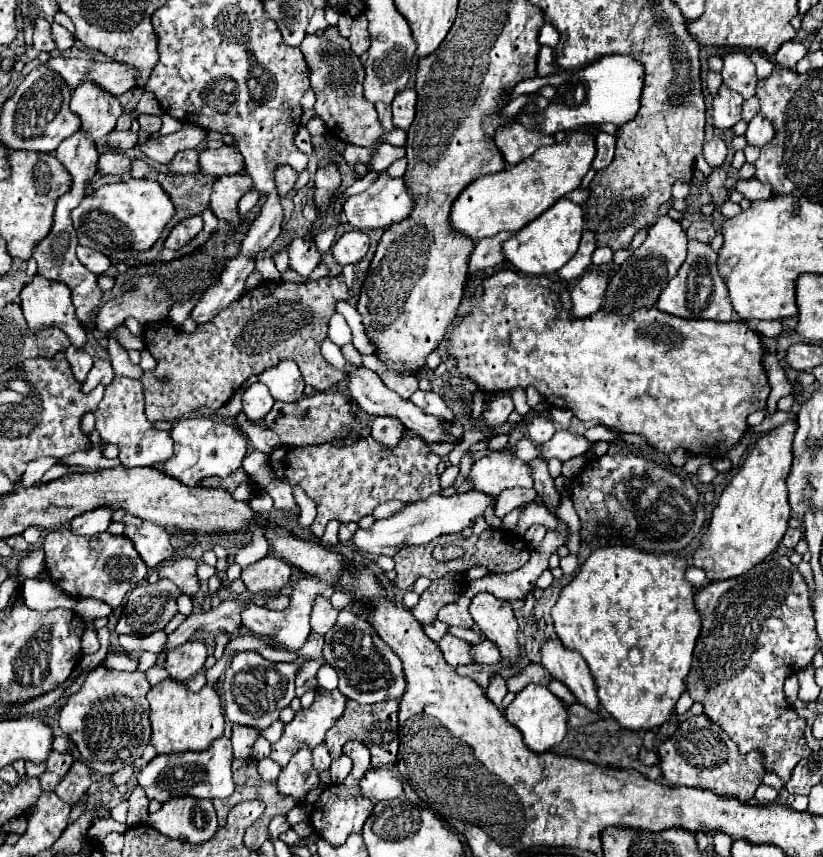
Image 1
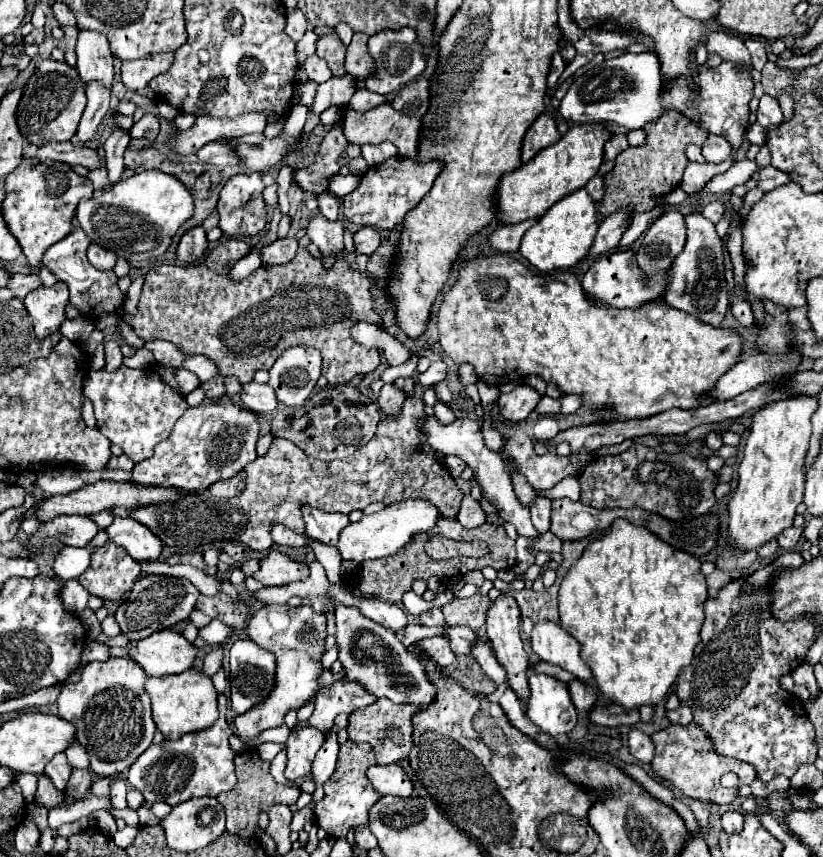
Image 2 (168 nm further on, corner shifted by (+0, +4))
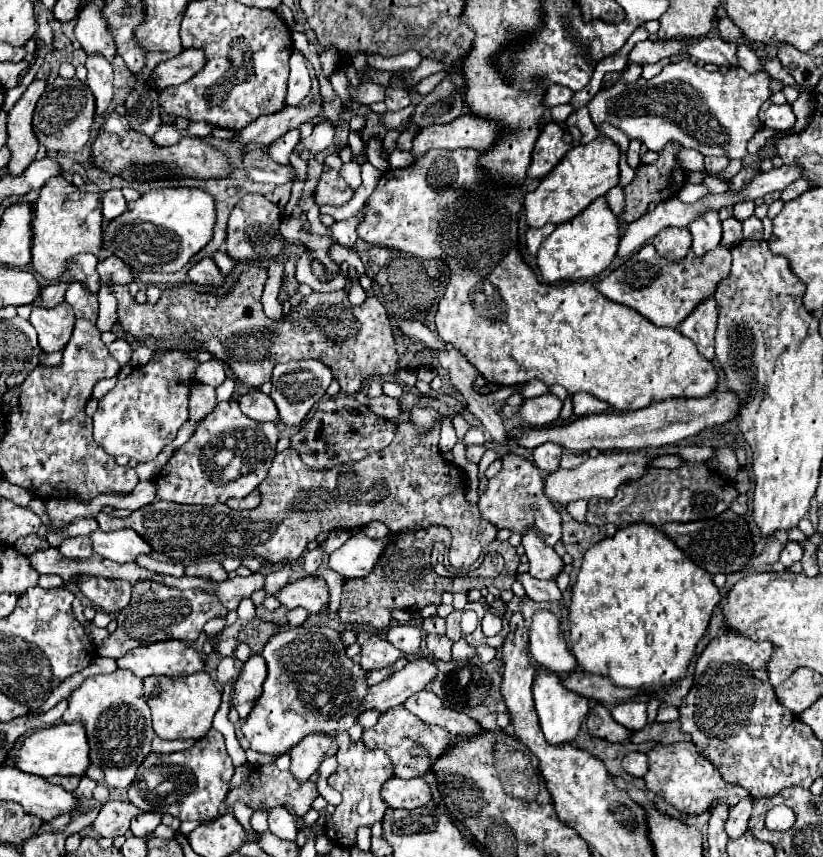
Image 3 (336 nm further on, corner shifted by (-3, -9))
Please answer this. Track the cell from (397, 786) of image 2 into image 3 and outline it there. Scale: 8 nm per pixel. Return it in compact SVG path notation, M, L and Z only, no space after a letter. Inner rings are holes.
M394 776L382 786L382 798L392 809L413 810L432 800L432 790L424 778L402 780Z

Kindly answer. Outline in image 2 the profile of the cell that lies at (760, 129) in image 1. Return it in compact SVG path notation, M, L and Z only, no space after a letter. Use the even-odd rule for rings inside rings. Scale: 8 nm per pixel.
M763 95L759 101L759 111L757 111L757 123L767 129L771 125L779 125L783 121L783 111L777 103L777 99Z

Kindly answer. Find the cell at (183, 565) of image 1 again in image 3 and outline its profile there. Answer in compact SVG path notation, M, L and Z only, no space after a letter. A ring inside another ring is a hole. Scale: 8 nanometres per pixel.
M202 562L202 564L198 564L196 566L196 574L198 576L210 576L210 578L214 578L216 582L224 582L226 578L228 578L228 574L226 574L226 570L222 568L222 564L220 562Z

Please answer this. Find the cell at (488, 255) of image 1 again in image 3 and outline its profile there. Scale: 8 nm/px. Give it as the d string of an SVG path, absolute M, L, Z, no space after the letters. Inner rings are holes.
M546 224L546 226L542 226L542 228L530 228L528 232L526 232L526 246L528 246L528 252L530 254L536 254L538 252L538 248L540 248L540 244L554 232L554 224Z

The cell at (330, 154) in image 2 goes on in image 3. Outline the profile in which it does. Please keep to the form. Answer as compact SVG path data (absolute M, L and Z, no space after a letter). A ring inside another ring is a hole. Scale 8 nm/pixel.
M330 154L326 158L324 172L320 176L320 182L318 182L316 194L314 194L314 200L318 204L344 206L354 196L354 190L344 182L344 178L338 172L340 166L342 166L342 160L340 160L338 154Z

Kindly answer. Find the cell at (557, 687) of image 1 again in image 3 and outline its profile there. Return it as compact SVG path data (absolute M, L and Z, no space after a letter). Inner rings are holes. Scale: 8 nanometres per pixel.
M596 704L590 714L588 714L588 732L590 736L608 740L608 742L630 742L630 730L626 730L624 726L618 726L618 722L614 722L614 718L610 716L608 708L604 708L602 704Z

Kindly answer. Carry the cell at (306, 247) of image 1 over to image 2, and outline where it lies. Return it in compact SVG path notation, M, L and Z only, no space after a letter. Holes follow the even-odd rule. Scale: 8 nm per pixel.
M315 215L307 225L309 241L321 255L339 255L343 251L343 223L327 221L323 215Z

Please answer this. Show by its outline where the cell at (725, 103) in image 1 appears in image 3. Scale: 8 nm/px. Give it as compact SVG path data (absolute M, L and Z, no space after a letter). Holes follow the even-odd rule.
M684 58L682 62L668 64L652 80L636 80L632 84L618 82L610 90L600 90L588 104L594 124L610 122L612 126L626 132L630 138L640 138L648 150L660 152L668 142L678 142L682 148L694 148L706 156L726 156L726 158L744 158L748 140L762 128L758 118L760 106L770 98L770 74L766 72L746 72L744 68L728 68L726 72L708 70L698 62Z

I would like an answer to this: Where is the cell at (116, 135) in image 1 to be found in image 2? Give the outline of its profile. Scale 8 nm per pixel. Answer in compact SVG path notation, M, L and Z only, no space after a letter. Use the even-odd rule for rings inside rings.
M149 113L149 115L143 115L133 127L131 127L131 137L133 139L149 139L153 141L159 133L159 117Z

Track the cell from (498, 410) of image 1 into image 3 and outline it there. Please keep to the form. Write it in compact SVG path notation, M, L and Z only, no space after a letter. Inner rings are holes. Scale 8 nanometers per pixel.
M546 392L538 398L530 398L524 400L522 408L520 408L520 418L530 424L530 426L550 426L560 418L560 410L562 410L562 400L556 398L554 394Z

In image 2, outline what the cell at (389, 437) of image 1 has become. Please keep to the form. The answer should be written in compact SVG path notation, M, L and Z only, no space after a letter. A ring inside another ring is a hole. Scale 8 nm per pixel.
M383 385L377 397L379 409L385 417L395 417L395 413L399 413L399 409L403 407L403 401L405 401L405 393L395 385Z

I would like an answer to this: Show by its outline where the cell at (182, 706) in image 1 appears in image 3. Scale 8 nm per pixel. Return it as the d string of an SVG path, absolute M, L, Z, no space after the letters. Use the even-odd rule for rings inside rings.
M206 672L186 674L182 678L144 678L144 698L152 710L152 730L164 740L202 738L212 728L212 718L222 702L222 694Z

